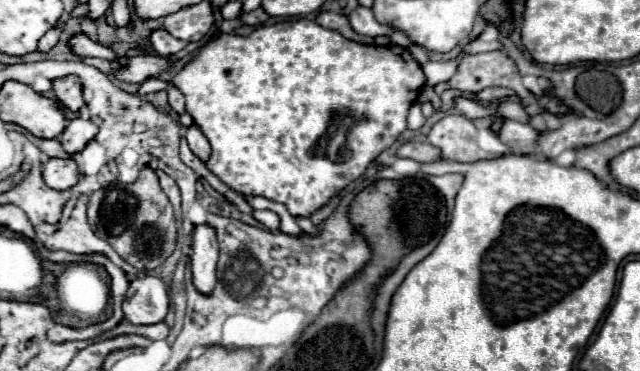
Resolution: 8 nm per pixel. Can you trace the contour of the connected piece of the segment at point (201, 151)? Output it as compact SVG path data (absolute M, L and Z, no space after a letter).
M192 124L190 128L188 128L188 132L186 132L186 140L188 140L188 146L190 146L190 150L194 152L194 156L198 156L204 164L210 160L210 154L212 154L212 148L210 148L210 144L208 144L208 140L204 138L204 134Z

